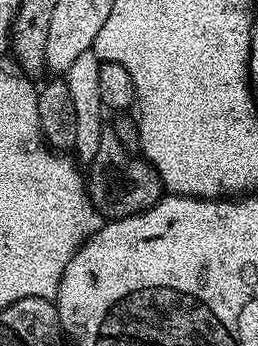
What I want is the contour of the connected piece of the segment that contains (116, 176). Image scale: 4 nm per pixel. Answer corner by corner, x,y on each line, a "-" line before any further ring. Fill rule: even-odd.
111,128
102,132
102,144
98,144
98,153
90,164
86,176
86,189
91,205
105,219
125,218
149,210
162,197
162,187
158,172
143,157
118,144
118,136

